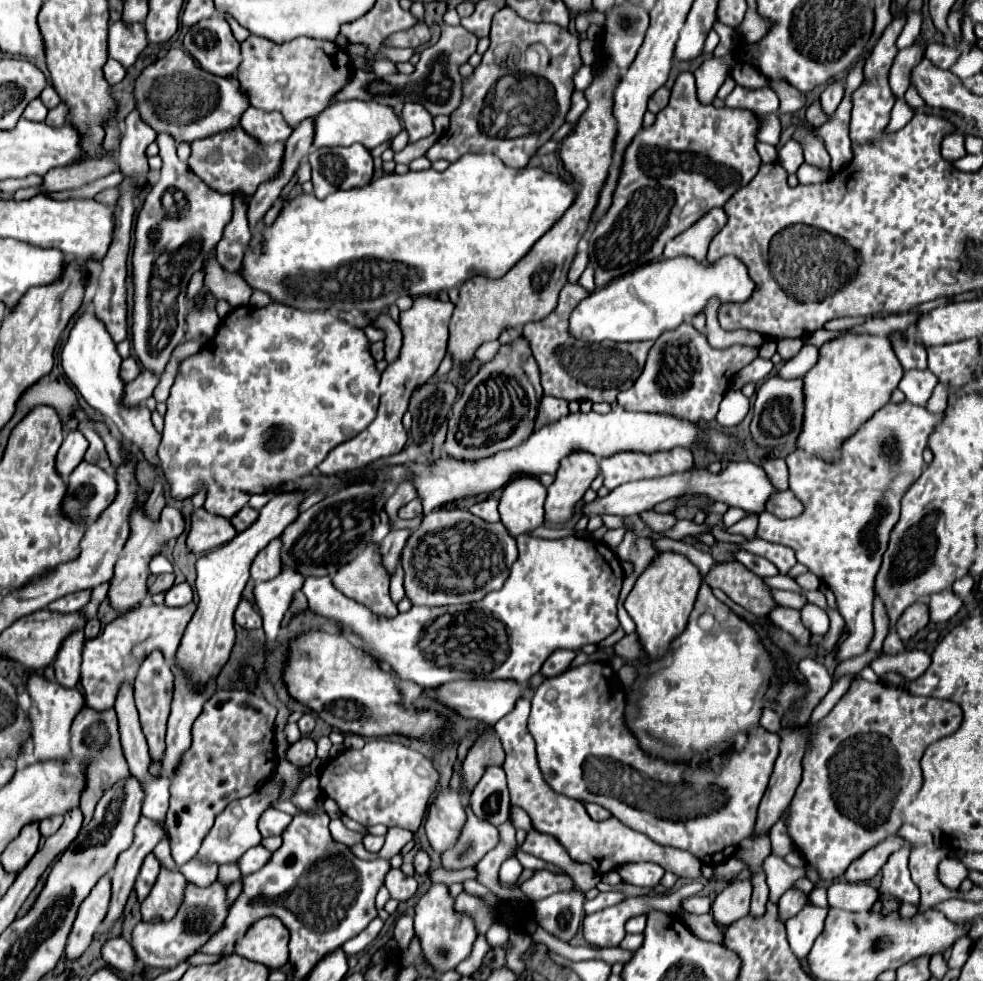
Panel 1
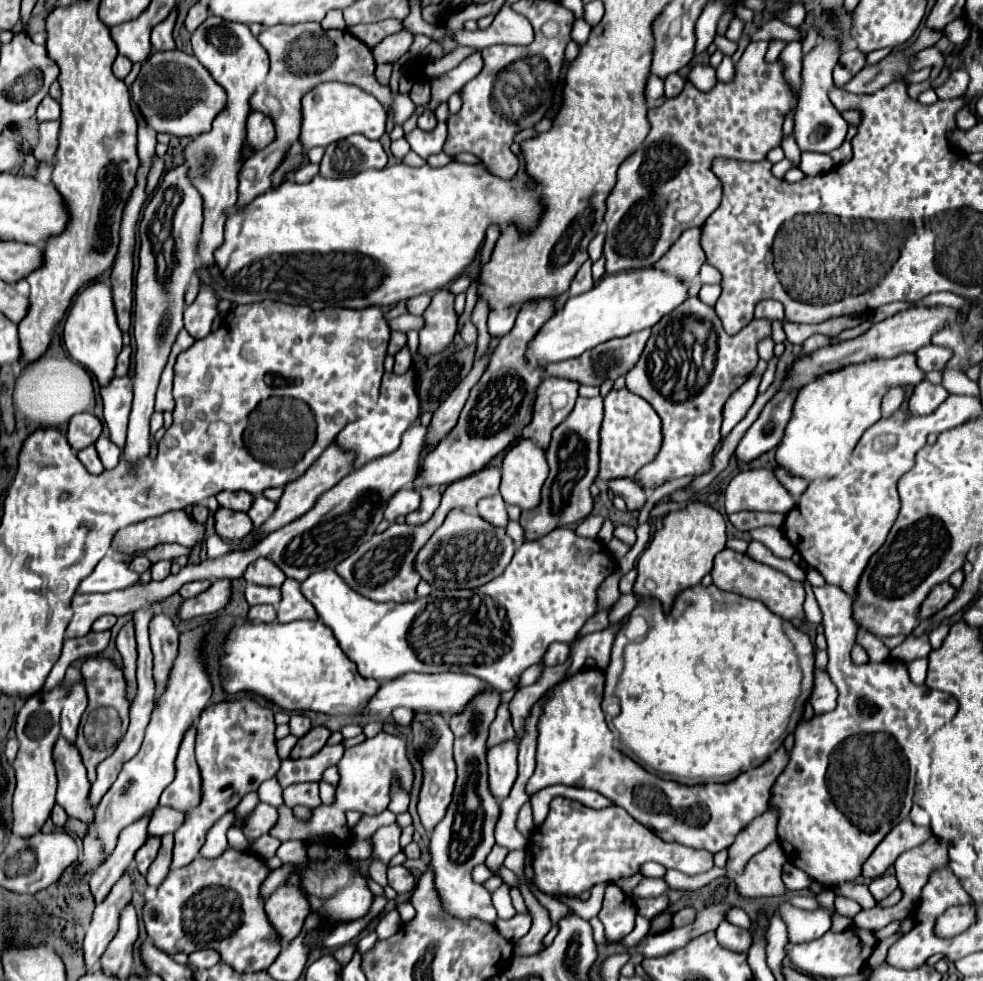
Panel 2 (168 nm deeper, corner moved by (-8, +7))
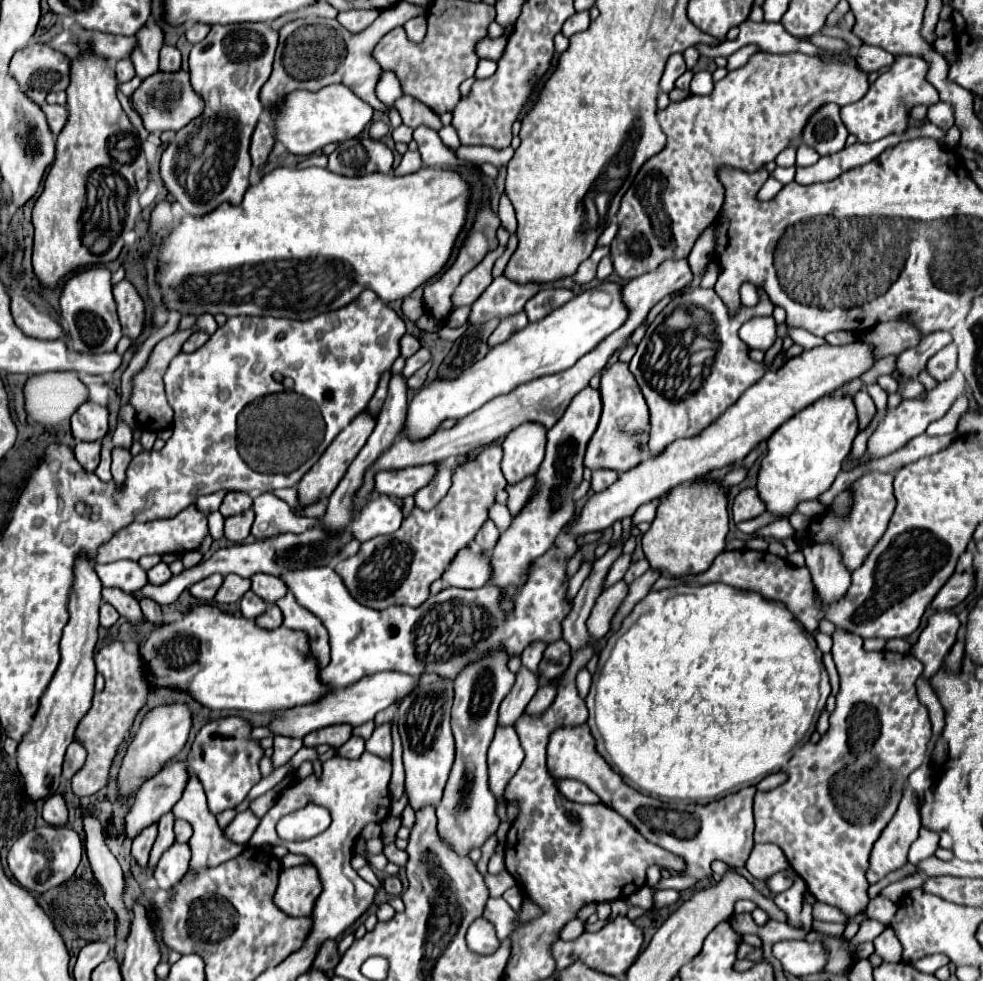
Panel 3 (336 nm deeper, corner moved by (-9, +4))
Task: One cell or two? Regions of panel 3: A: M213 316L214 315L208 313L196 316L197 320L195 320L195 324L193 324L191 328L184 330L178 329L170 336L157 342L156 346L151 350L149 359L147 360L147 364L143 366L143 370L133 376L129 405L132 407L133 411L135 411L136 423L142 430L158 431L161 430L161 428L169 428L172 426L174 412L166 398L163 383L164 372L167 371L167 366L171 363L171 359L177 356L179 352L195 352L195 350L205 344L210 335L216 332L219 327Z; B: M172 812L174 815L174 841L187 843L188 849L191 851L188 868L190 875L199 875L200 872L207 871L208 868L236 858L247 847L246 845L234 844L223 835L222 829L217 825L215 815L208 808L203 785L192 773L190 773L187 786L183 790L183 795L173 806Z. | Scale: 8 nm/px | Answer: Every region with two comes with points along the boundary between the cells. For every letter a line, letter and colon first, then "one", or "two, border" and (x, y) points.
A: two, border (209, 335), (201, 330), (195, 331), (182, 344), (182, 350)
B: two, border (174, 819), (182, 818), (192, 828), (187, 842)

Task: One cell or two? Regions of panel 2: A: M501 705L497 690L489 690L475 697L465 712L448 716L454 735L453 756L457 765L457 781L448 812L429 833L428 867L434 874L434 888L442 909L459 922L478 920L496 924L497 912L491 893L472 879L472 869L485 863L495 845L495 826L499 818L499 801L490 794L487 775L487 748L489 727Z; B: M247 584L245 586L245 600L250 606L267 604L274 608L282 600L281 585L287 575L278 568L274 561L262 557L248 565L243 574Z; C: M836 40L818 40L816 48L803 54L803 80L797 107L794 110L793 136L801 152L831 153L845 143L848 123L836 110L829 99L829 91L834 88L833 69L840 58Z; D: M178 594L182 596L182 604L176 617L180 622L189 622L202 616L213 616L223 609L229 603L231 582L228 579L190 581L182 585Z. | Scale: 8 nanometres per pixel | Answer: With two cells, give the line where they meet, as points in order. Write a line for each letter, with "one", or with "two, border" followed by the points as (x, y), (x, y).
A: one
B: two, border (247, 583), (254, 582), (266, 586), (280, 587)
C: one
D: two, border (212, 584), (198, 594), (182, 600)

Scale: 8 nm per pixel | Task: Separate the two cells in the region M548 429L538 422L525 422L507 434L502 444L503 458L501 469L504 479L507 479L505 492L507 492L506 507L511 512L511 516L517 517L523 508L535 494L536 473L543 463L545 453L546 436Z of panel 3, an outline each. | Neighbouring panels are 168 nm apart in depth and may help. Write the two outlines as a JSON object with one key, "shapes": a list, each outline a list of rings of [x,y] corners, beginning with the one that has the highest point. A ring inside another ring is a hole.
{"shapes":[[[[525,422],[517,426],[510,434],[507,434],[502,444],[504,455],[501,463],[503,476],[504,479],[507,479],[507,483],[515,484],[526,476],[536,475],[543,463],[547,432],[548,429],[543,424]]],[[[536,475],[526,476],[520,482],[515,484],[507,483],[505,492],[507,492],[506,507],[511,512],[511,516],[517,517],[523,508],[535,494]]]]}

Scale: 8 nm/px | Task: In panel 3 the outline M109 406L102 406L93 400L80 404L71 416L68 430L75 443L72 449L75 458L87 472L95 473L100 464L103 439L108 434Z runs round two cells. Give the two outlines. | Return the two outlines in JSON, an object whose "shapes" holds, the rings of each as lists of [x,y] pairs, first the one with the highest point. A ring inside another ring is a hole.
{"shapes":[[[[93,400],[80,404],[71,416],[68,430],[74,441],[102,441],[108,434],[109,406],[102,406]]],[[[76,441],[72,446],[75,453],[75,458],[77,458],[79,464],[81,464],[83,469],[87,470],[87,472],[95,473],[95,469],[99,466],[102,443],[102,441]]]]}

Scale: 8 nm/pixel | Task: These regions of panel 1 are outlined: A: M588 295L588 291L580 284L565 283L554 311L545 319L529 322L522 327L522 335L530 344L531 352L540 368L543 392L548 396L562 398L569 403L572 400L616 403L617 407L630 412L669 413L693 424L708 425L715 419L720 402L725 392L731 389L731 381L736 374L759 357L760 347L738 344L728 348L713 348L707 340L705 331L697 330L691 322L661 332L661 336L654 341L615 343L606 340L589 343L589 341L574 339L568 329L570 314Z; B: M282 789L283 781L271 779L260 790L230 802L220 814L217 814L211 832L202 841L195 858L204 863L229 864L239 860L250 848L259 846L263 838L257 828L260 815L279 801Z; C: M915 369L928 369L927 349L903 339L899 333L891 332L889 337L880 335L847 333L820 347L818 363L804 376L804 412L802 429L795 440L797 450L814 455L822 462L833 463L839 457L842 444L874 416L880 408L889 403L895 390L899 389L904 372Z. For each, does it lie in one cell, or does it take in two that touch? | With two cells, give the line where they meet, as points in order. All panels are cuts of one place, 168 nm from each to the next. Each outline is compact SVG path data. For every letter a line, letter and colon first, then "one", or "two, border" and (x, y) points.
A: two, border (653, 341), (640, 374), (629, 387), (623, 389), (615, 397), (616, 402)
B: one
C: two, border (889, 337), (892, 349), (905, 370)

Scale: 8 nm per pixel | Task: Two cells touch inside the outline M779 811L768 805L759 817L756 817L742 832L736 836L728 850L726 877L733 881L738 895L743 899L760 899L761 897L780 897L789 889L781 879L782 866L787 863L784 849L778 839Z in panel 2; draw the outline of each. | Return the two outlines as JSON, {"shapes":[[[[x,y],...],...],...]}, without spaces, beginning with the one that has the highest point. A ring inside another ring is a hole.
{"shapes":[[[[768,805],[759,817],[756,817],[742,832],[736,836],[733,845],[728,850],[726,877],[728,881],[735,874],[744,870],[748,861],[757,853],[761,853],[768,845],[778,839],[779,811],[775,806]]],[[[774,841],[766,849],[757,853],[748,861],[741,873],[732,880],[738,895],[743,899],[760,899],[761,897],[780,897],[789,889],[781,879],[782,866],[787,857],[779,841]]]]}

